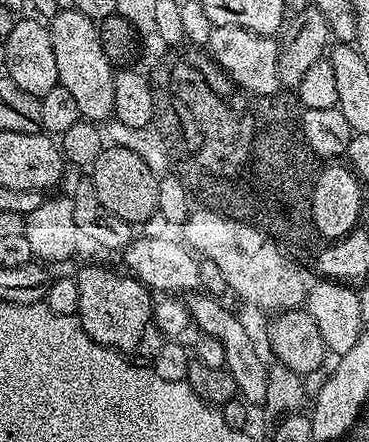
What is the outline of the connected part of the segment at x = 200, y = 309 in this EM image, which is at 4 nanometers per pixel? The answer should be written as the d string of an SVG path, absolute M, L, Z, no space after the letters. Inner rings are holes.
M190 292L184 298L188 312L192 312L192 320L198 326L202 334L212 336L224 344L226 353L225 368L236 380L236 388L243 402L251 407L261 407L267 395L269 369L268 363L262 359L262 354L258 351L258 346L254 343L254 338L250 335L250 330L222 303L221 297L205 292Z

